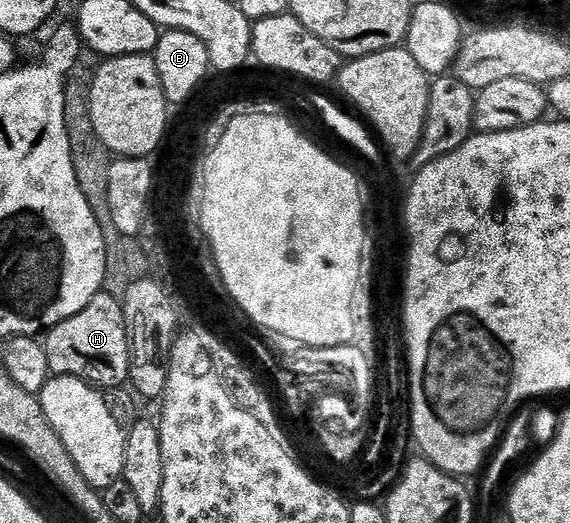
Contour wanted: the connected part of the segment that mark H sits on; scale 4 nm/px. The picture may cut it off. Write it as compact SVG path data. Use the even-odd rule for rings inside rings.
M99 291L89 306L85 306L85 310L50 329L45 336L45 347L49 366L56 376L72 376L100 390L119 388L128 383L131 375L131 347L123 305L119 298L107 292Z

